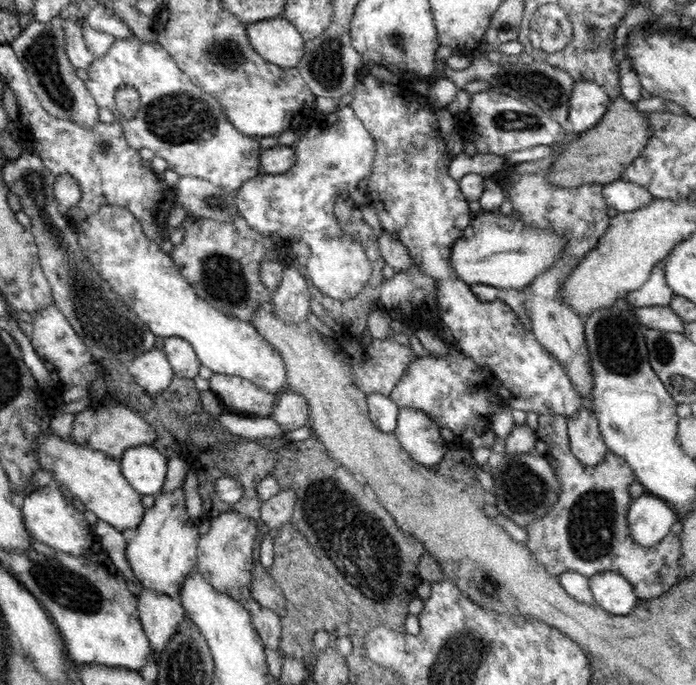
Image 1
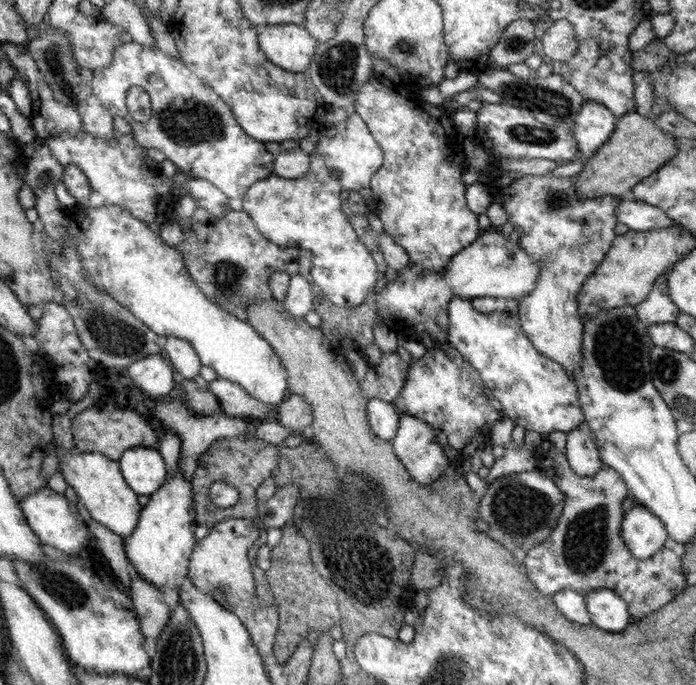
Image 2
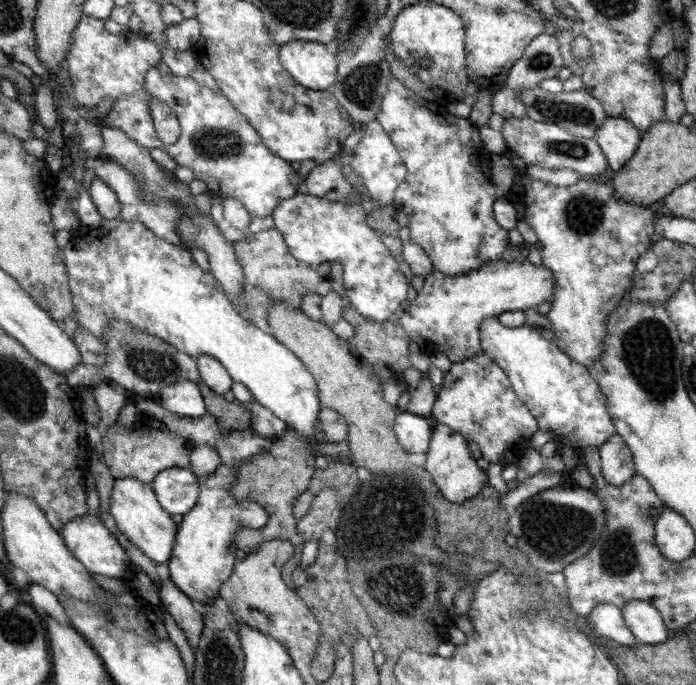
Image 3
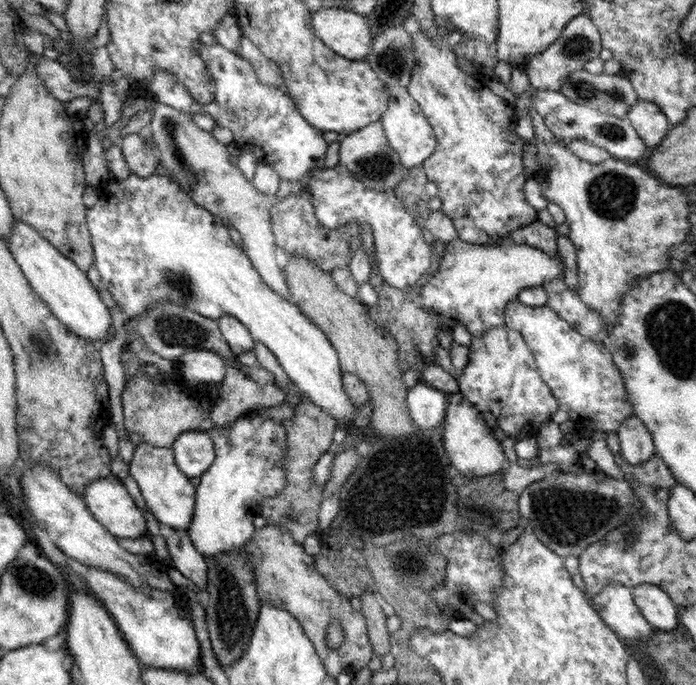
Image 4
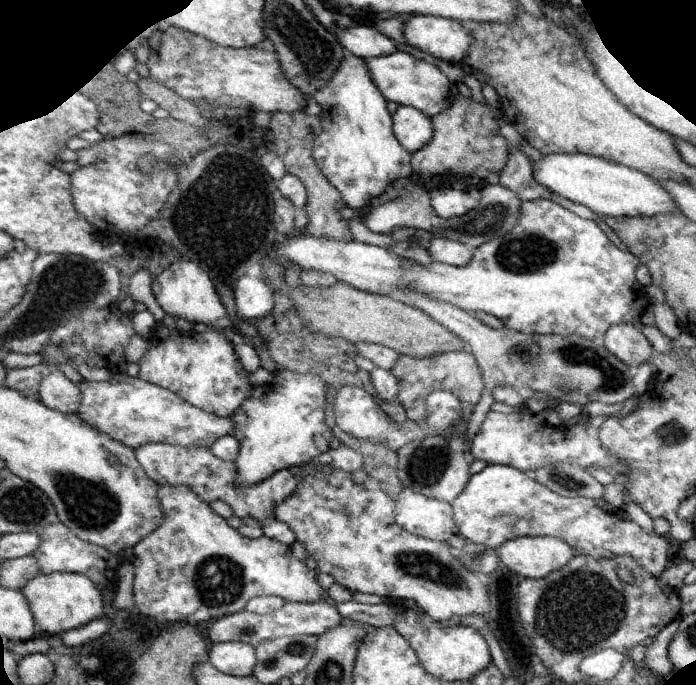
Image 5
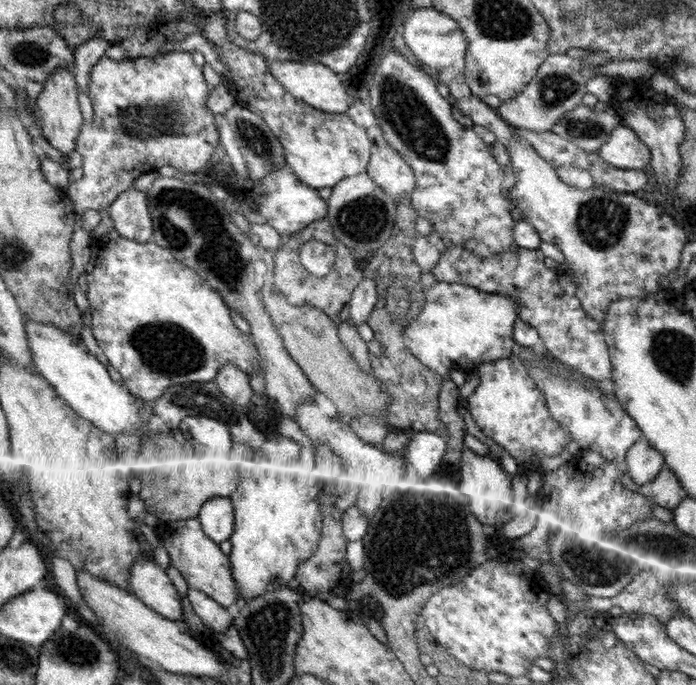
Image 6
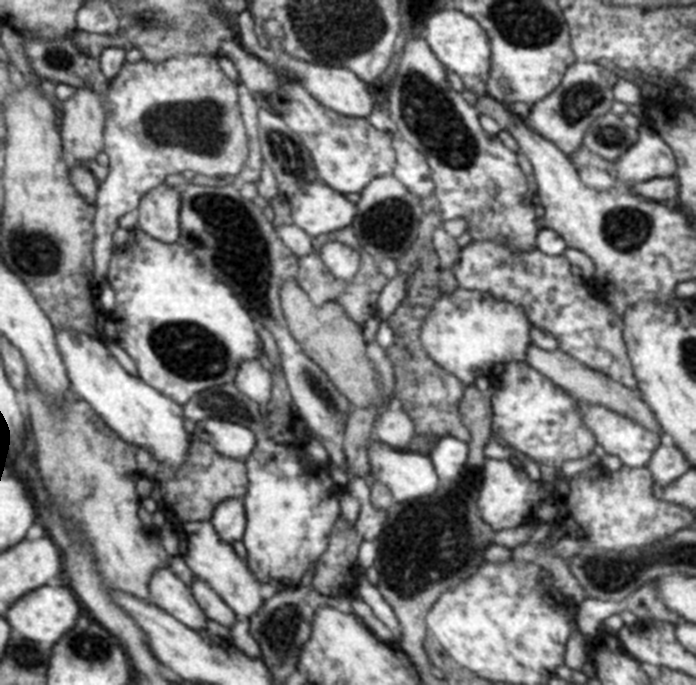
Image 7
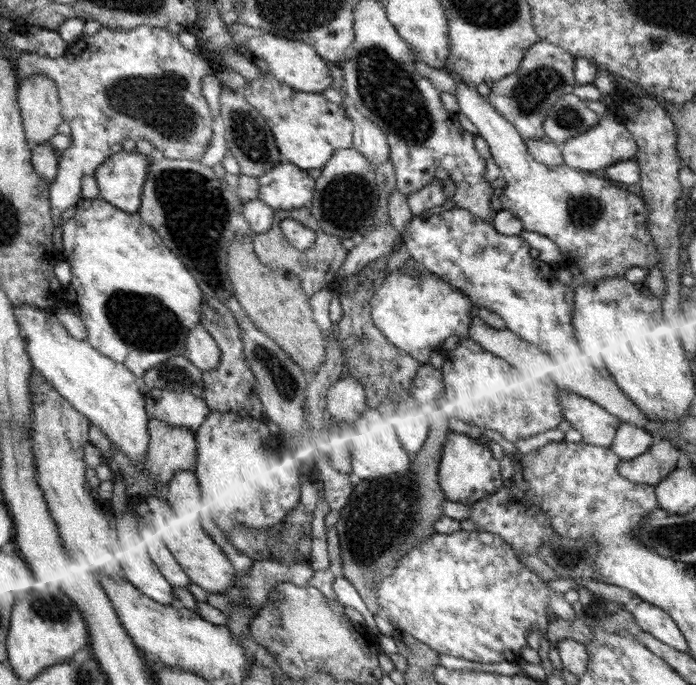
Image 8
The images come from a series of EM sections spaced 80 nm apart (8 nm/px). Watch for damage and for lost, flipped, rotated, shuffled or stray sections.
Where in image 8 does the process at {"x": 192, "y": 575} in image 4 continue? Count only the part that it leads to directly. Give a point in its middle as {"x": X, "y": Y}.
{"x": 163, "y": 558}

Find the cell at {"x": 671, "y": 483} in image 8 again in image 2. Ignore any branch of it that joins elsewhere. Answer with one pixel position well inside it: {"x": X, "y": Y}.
{"x": 644, "y": 534}

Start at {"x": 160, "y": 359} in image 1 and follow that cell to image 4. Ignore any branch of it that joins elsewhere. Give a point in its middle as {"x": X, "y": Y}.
{"x": 205, "y": 366}

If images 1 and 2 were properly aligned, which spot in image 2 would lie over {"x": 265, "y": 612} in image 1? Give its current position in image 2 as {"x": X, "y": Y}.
{"x": 257, "y": 617}

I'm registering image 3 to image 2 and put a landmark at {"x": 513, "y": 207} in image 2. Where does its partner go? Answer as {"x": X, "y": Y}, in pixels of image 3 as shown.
{"x": 540, "y": 220}

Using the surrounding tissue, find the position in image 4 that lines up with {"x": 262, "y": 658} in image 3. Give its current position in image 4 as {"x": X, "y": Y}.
{"x": 270, "y": 624}

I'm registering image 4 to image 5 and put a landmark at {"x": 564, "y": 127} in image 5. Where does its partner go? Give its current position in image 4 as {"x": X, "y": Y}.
{"x": 70, "y": 365}

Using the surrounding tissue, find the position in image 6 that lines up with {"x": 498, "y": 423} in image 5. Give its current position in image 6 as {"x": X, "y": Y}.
{"x": 280, "y": 218}

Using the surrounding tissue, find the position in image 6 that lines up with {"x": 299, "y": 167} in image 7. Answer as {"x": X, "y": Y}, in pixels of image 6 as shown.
{"x": 275, "y": 163}

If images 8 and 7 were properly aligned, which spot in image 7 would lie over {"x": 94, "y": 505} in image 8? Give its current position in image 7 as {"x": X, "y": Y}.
{"x": 145, "y": 534}

